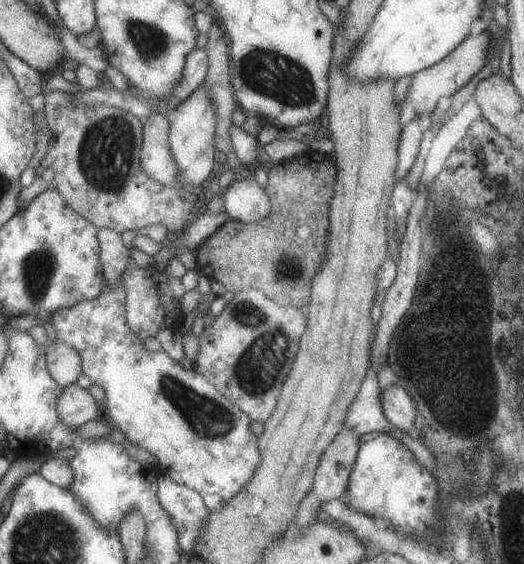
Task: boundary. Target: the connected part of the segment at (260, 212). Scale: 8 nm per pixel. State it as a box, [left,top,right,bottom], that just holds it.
[224,175,272,224]

